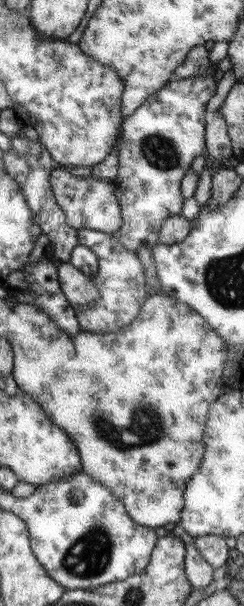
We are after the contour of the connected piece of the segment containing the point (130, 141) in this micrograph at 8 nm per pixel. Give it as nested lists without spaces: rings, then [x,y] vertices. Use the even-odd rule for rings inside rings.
[[[215,42],[209,51],[210,68],[203,75],[171,79],[150,95],[122,122],[117,141],[118,174],[113,181],[122,211],[122,227],[114,238],[129,251],[153,247],[165,218],[180,214],[184,198],[181,181],[197,155],[206,150],[204,142],[207,102],[215,95],[217,65],[228,56],[228,43]]]

